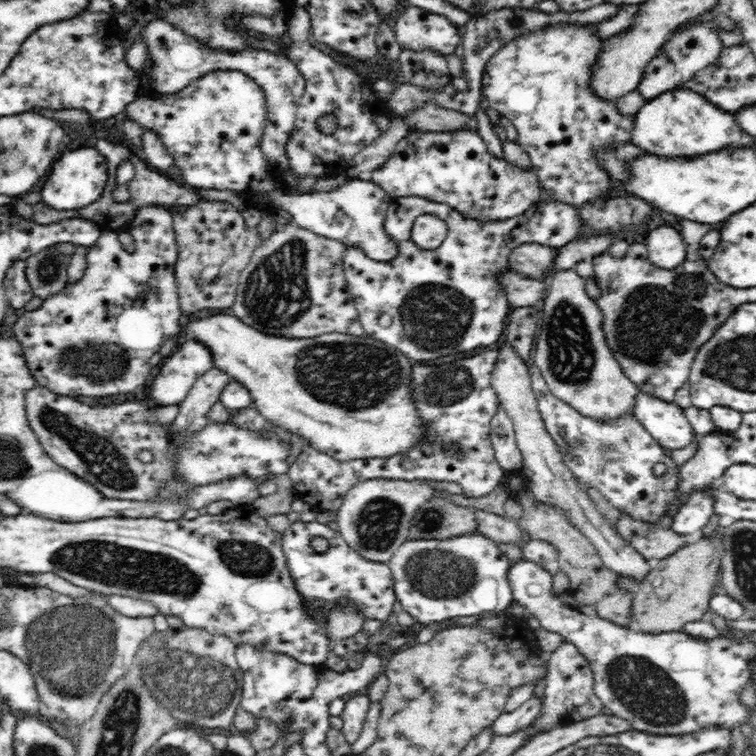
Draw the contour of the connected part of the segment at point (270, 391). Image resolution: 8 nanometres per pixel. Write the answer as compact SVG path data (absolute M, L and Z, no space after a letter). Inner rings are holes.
M214 312L214 316L188 322L184 326L184 336L202 343L210 350L216 370L246 386L254 406L270 423L292 431L295 436L302 435L305 442L312 443L314 448L330 457L342 462L357 458L390 458L406 451L411 442L419 437L419 427L423 426L423 421L416 416L418 411L408 396L412 360L384 342L371 337L339 333L316 338L285 338L282 335L265 334L265 331L249 326L237 316L217 312Z

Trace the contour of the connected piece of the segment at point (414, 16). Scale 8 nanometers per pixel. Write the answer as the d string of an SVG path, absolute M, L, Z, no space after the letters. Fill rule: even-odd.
M412 5L394 18L393 30L402 49L432 49L434 53L448 55L461 43L462 29L445 15Z

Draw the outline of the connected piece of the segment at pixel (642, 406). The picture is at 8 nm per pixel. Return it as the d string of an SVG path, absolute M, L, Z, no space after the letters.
M639 392L635 396L633 412L644 428L671 451L688 446L694 438L695 432L690 422L676 403Z

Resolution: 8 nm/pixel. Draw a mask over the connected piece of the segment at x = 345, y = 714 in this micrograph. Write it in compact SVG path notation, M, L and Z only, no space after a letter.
M363 693L345 699L345 707L340 716L343 720L341 731L349 744L358 740L370 703L371 700Z

